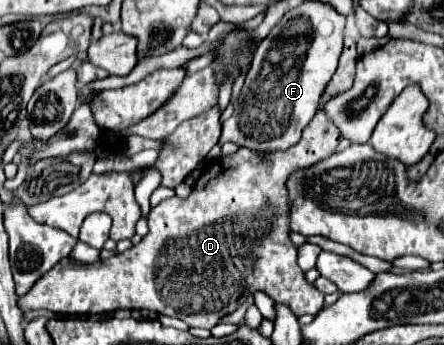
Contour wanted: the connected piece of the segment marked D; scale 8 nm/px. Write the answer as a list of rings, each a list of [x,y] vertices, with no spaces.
[[[353,16],[347,17],[346,27],[344,31],[344,45],[343,53],[341,53],[341,59],[339,59],[339,67],[335,71],[335,75],[331,77],[331,81],[327,83],[323,95],[321,95],[321,101],[319,101],[319,109],[315,113],[315,117],[311,119],[311,123],[303,129],[303,137],[299,143],[295,143],[293,147],[285,149],[285,151],[265,151],[265,153],[259,153],[259,151],[253,151],[253,149],[247,149],[247,147],[239,147],[237,153],[233,155],[227,155],[227,157],[219,157],[215,161],[211,161],[205,171],[201,173],[201,177],[197,179],[195,187],[191,189],[191,193],[181,199],[181,197],[171,197],[171,199],[165,199],[161,201],[157,207],[151,209],[149,213],[149,233],[143,237],[143,241],[123,253],[117,253],[113,255],[111,259],[107,261],[95,261],[91,265],[83,265],[83,263],[75,263],[75,261],[69,261],[67,257],[61,259],[49,273],[45,273],[39,283],[33,285],[33,291],[29,291],[29,295],[25,297],[19,297],[19,307],[23,311],[29,311],[29,309],[47,309],[51,313],[61,313],[61,315],[73,315],[73,313],[79,313],[79,315],[95,315],[95,313],[111,313],[111,311],[117,311],[117,309],[147,309],[147,311],[155,311],[159,315],[169,315],[169,317],[177,317],[181,321],[185,321],[189,327],[205,327],[205,329],[213,329],[217,325],[217,321],[229,313],[233,313],[237,307],[239,307],[239,297],[243,297],[243,291],[245,295],[253,295],[255,291],[263,291],[265,295],[269,295],[275,303],[283,303],[287,305],[289,309],[293,309],[295,315],[305,315],[305,313],[311,313],[315,315],[317,311],[323,309],[323,299],[325,295],[305,279],[305,273],[299,269],[297,265],[297,247],[291,243],[289,239],[289,233],[291,233],[291,227],[289,227],[289,213],[291,213],[291,203],[289,203],[289,193],[287,193],[287,179],[293,171],[299,171],[299,169],[307,169],[307,167],[313,167],[315,163],[319,163],[321,159],[325,159],[325,155],[331,155],[339,141],[341,141],[341,131],[335,127],[335,123],[327,117],[325,113],[325,103],[341,93],[345,93],[349,89],[349,85],[353,85],[353,79],[355,79],[355,63],[357,63],[357,51],[355,51],[356,43],[360,38],[359,31],[357,29]]]

